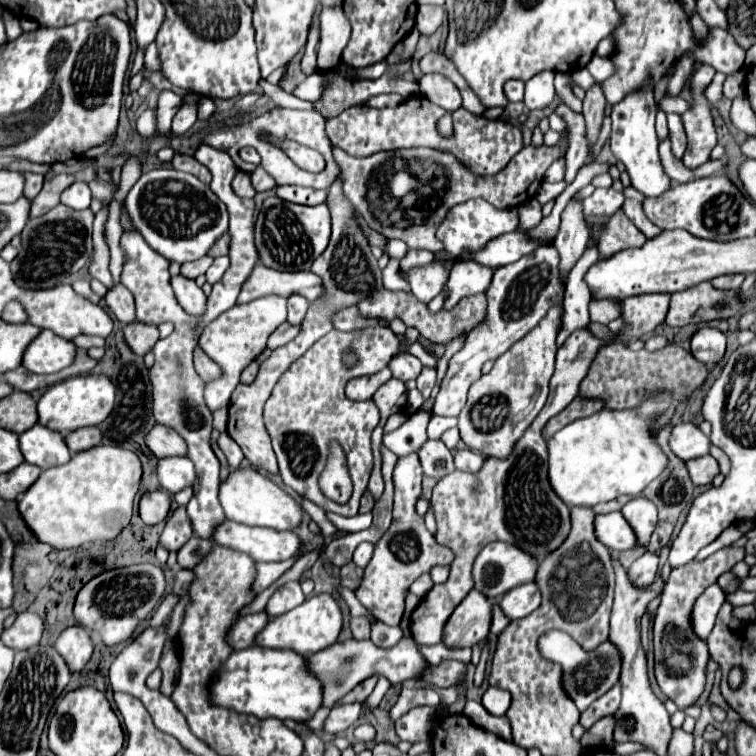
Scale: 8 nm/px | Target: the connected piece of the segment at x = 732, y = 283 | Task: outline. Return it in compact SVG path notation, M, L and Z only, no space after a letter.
M729 274L729 276L717 276L715 280L711 280L711 284L715 284L715 288L721 290L735 290L743 284L745 274Z

